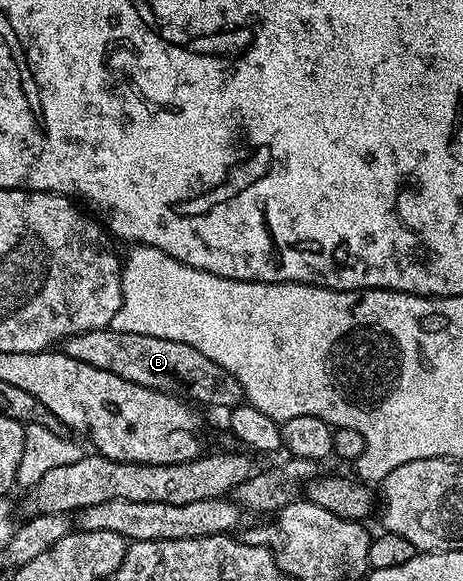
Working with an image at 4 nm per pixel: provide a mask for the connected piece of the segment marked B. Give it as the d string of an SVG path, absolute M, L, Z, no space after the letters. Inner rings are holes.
M110 327L94 329L72 335L61 343L61 351L80 360L81 363L91 364L102 368L114 375L122 376L126 380L150 387L153 390L176 392L180 386L212 385L212 394L206 400L216 406L233 408L241 405L244 400L242 385L226 369L220 368L208 360L202 352L192 348L183 341L166 340L158 336L145 336L144 333L120 332Z

